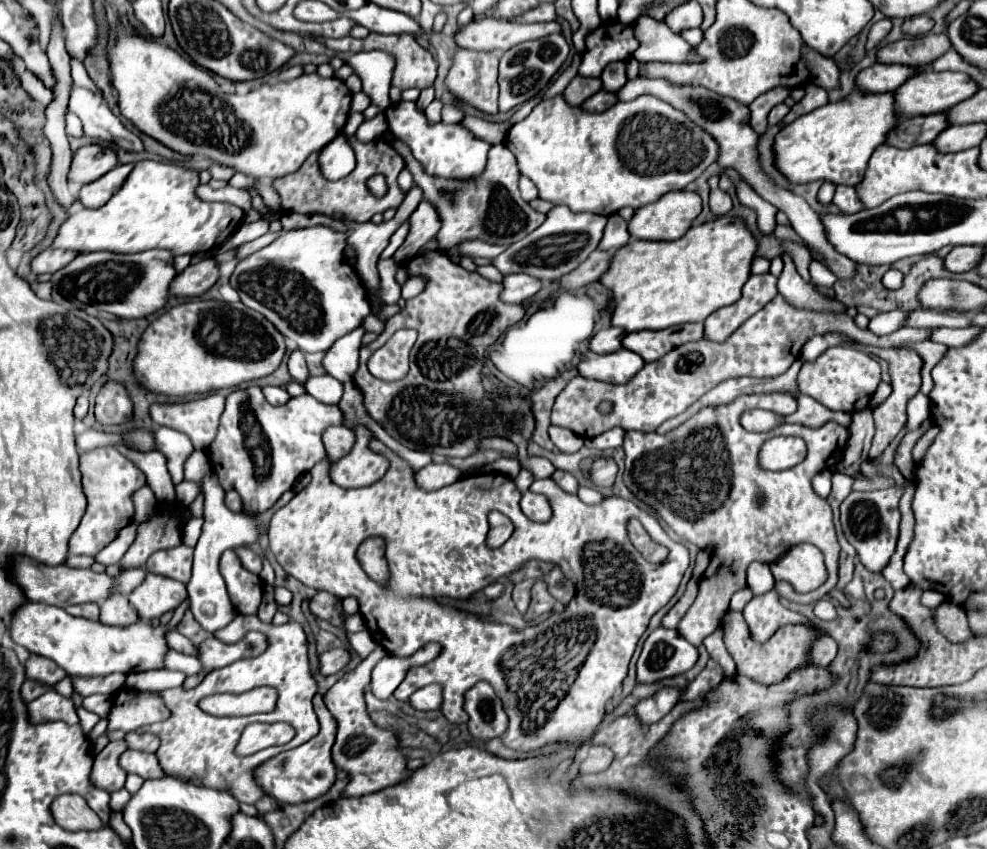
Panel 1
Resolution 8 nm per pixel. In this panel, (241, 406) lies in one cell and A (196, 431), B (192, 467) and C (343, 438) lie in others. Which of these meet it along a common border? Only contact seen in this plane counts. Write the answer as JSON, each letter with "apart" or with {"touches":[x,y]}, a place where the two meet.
{"A":{"touches":[219,423]},"B":{"touches":[209,459]},"C":{"touches":[321,437]}}

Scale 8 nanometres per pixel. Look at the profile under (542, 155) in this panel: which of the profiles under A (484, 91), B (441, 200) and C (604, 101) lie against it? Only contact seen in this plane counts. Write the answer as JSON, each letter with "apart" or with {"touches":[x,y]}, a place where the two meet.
{"A":"apart","B":{"touches":[515,158]},"C":{"touches":[597,112]}}

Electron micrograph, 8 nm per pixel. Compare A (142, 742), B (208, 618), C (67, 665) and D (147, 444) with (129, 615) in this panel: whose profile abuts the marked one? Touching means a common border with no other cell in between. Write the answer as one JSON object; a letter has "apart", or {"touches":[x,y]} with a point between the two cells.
{"A":"apart","B":"apart","C":{"touches":[118,626]},"D":"apart"}

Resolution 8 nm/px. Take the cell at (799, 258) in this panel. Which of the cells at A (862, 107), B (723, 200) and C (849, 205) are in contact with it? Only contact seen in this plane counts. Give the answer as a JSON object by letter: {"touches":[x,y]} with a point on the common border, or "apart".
{"A":"apart","B":"apart","C":"apart"}

